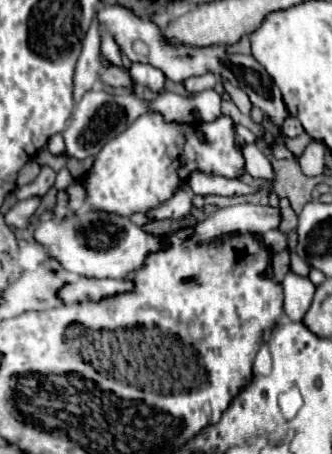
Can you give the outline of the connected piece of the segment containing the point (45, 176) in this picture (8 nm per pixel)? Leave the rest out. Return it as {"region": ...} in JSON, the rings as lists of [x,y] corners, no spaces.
{"region":[[[41,167],[39,177],[23,187],[17,187],[17,199],[27,199],[33,195],[45,195],[55,185],[55,171],[51,167]]]}

